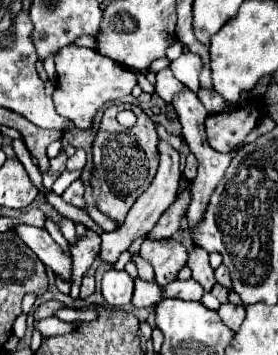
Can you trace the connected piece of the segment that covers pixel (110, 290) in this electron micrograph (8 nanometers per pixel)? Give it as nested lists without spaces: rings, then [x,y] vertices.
[[[110,269],[102,277],[102,297],[110,307],[128,305],[132,299],[134,281],[126,271]]]

